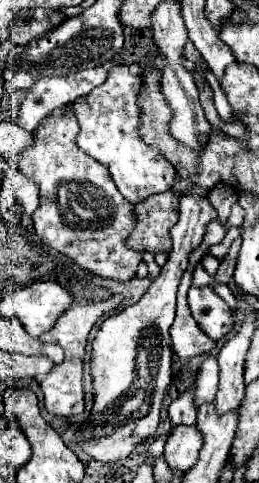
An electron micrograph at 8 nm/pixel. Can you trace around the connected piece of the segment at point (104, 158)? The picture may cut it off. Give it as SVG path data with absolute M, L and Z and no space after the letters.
M110 66L106 82L72 104L80 122L80 132L76 136L78 148L110 170L116 188L132 204L170 190L176 178L174 166L156 148L146 146L140 136L140 92L142 82L138 76L128 74L126 66Z

